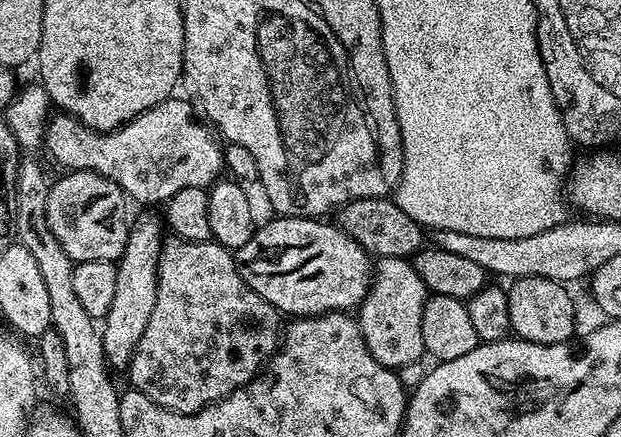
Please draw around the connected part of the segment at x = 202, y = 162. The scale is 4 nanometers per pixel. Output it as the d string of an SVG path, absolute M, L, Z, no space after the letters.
M177 97L155 104L155 108L118 130L92 130L70 114L54 113L45 125L43 150L66 171L94 170L119 184L126 198L134 203L164 204L183 188L208 188L225 170L222 143L212 138L214 135L195 113L192 102Z

